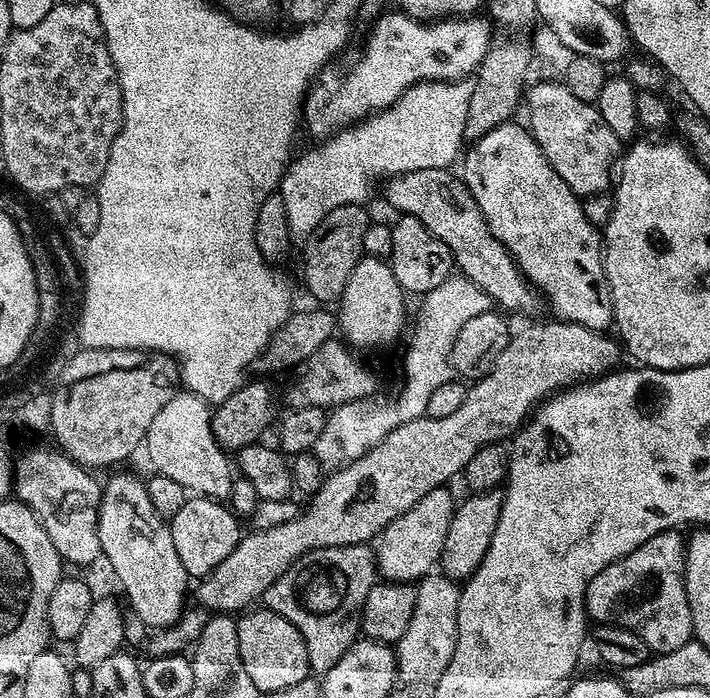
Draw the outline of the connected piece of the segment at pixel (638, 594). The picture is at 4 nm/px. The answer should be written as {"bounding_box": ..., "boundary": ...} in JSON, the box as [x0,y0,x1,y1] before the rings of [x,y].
{"bounding_box":[586,530,694,654],"boundary":[[[676,530],[661,532],[658,536],[650,537],[633,552],[606,565],[603,572],[588,585],[586,593],[587,615],[597,616],[597,621],[604,622],[609,618],[616,618],[612,616],[621,616],[625,625],[636,626],[639,620],[652,620],[652,628],[642,629],[638,636],[656,654],[678,650],[678,646],[686,646],[686,642],[694,636],[692,613],[688,611],[688,592],[684,589],[686,544],[683,539],[680,541],[678,533]]]}

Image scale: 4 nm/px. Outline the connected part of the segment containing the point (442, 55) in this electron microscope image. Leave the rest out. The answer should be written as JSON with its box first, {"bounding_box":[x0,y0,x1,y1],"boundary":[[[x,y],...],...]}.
{"bounding_box":[302,10,494,138],"boundary":[[[403,10],[395,11],[385,11],[367,29],[368,37],[365,38],[356,61],[348,69],[325,67],[309,87],[302,105],[302,120],[303,123],[308,123],[308,128],[314,135],[320,136],[319,138],[327,137],[353,122],[364,120],[373,110],[389,108],[408,88],[418,83],[463,81],[471,77],[494,40],[493,25],[487,19],[484,21],[480,14],[468,14],[463,18],[436,18],[429,22],[417,20]]]}

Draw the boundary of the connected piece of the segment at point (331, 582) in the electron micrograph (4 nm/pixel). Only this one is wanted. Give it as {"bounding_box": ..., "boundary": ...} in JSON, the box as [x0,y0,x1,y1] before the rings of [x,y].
{"bounding_box":[267,544,377,673],"boundary":[[[345,544],[343,548],[318,548],[315,552],[301,556],[268,588],[267,607],[286,617],[300,631],[308,646],[308,666],[313,673],[329,672],[338,662],[338,658],[346,654],[348,647],[356,643],[362,628],[362,616],[358,609],[373,591],[372,575],[377,575],[377,572],[371,547],[368,549],[364,544]]]}

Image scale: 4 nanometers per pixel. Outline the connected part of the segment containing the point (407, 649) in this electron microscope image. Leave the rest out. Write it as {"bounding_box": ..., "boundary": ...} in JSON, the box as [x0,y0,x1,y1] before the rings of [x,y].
{"bounding_box":[397,574,460,680],"boundary":[[[430,574],[423,577],[416,588],[415,610],[403,638],[397,641],[397,667],[408,676],[435,680],[449,665],[457,644],[457,610],[460,588],[451,577]]]}

